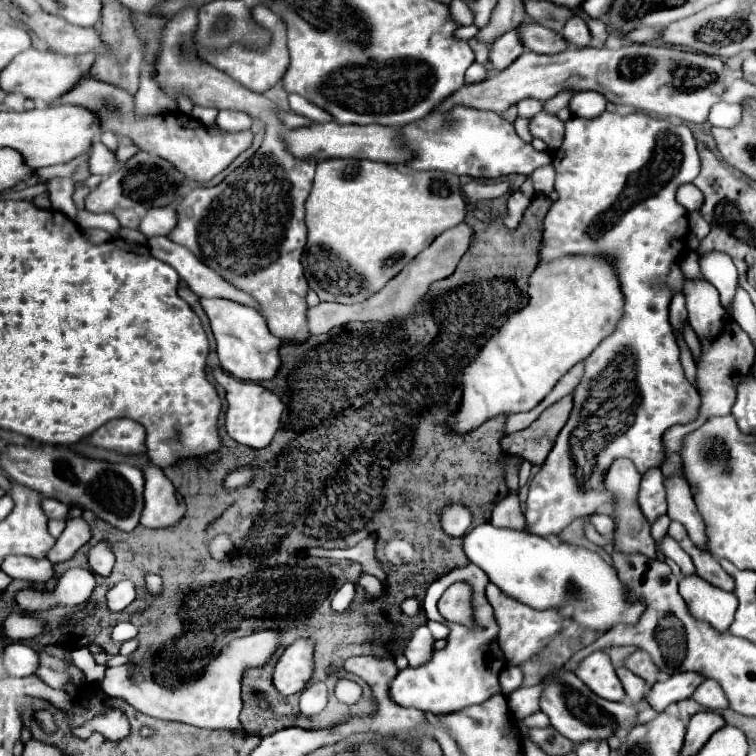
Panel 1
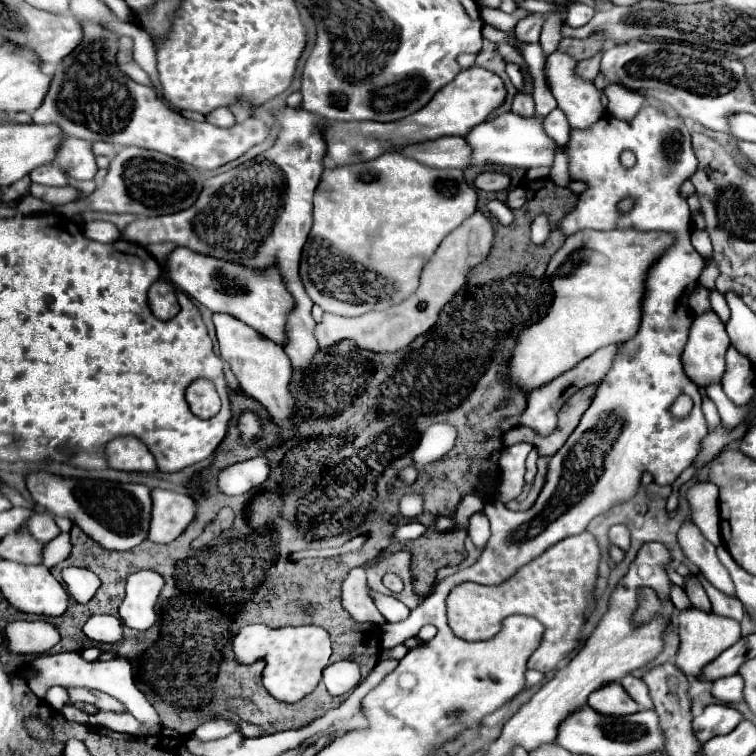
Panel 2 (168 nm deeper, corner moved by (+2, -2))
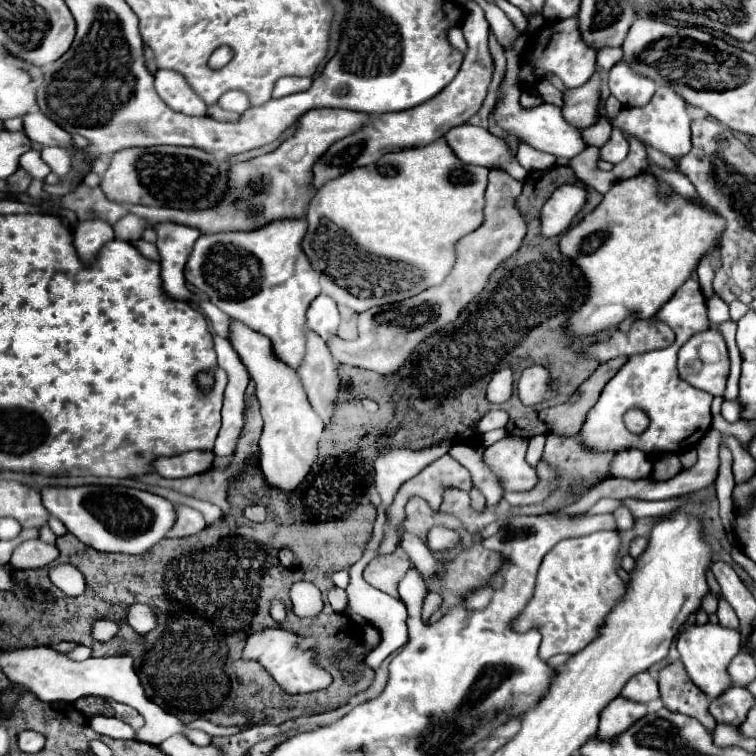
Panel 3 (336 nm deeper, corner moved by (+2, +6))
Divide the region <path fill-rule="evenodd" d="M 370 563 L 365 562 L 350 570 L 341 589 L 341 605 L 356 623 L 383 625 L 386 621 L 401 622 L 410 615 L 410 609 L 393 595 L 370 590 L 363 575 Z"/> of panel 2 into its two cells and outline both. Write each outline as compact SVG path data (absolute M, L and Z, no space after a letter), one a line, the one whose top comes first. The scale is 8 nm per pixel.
M365 562L350 570L340 587L341 605L356 623L375 623L381 626L386 620L368 595L370 587L363 581L369 564Z
M368 590L368 595L389 623L405 621L410 615L410 609L393 595L384 595L375 590Z

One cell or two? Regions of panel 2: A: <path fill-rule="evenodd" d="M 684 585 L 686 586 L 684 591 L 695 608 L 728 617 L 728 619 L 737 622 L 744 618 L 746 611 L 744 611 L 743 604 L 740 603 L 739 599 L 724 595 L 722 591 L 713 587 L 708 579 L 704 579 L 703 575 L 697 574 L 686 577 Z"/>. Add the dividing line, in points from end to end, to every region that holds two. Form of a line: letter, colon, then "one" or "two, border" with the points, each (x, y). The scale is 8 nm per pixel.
A: two, border (695, 575), (710, 600), (712, 611)

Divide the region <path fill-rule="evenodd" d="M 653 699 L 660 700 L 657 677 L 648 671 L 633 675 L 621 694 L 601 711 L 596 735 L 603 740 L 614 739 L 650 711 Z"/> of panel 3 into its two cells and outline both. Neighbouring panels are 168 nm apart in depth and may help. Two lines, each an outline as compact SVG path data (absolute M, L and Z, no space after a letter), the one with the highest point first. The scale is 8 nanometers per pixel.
M648 671L639 672L628 679L627 683L624 683L620 695L626 699L631 699L631 701L648 705L652 704L653 699L659 702L657 677Z
M619 695L601 711L596 735L599 739L611 740L614 736L631 727L650 711L650 705L637 703Z

